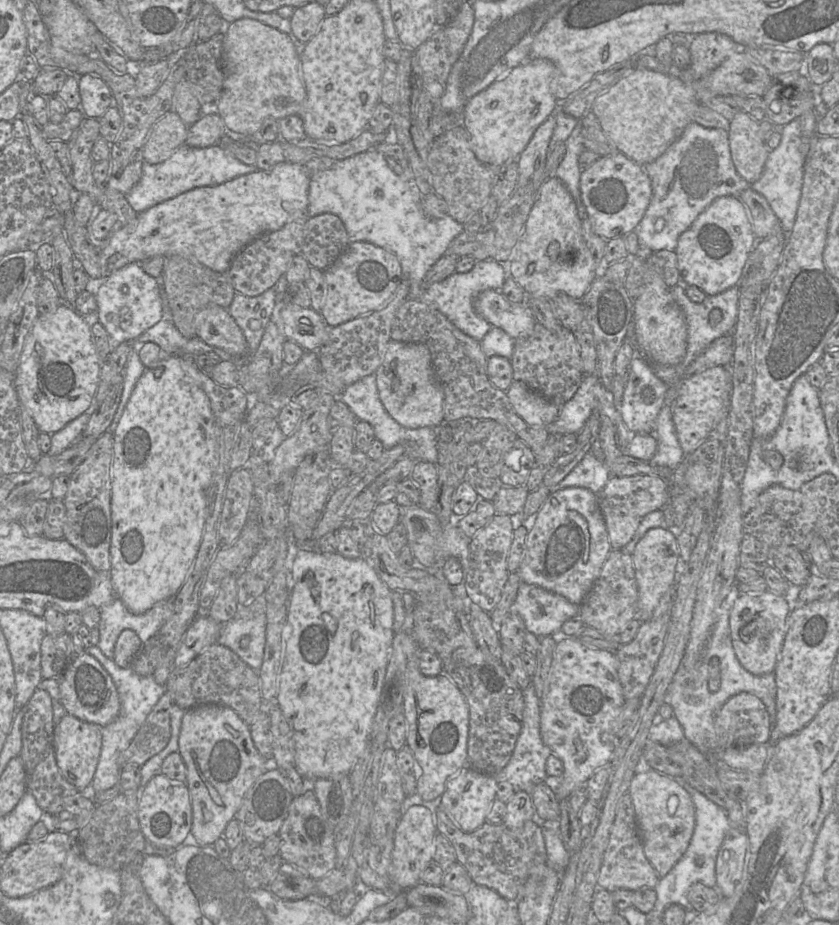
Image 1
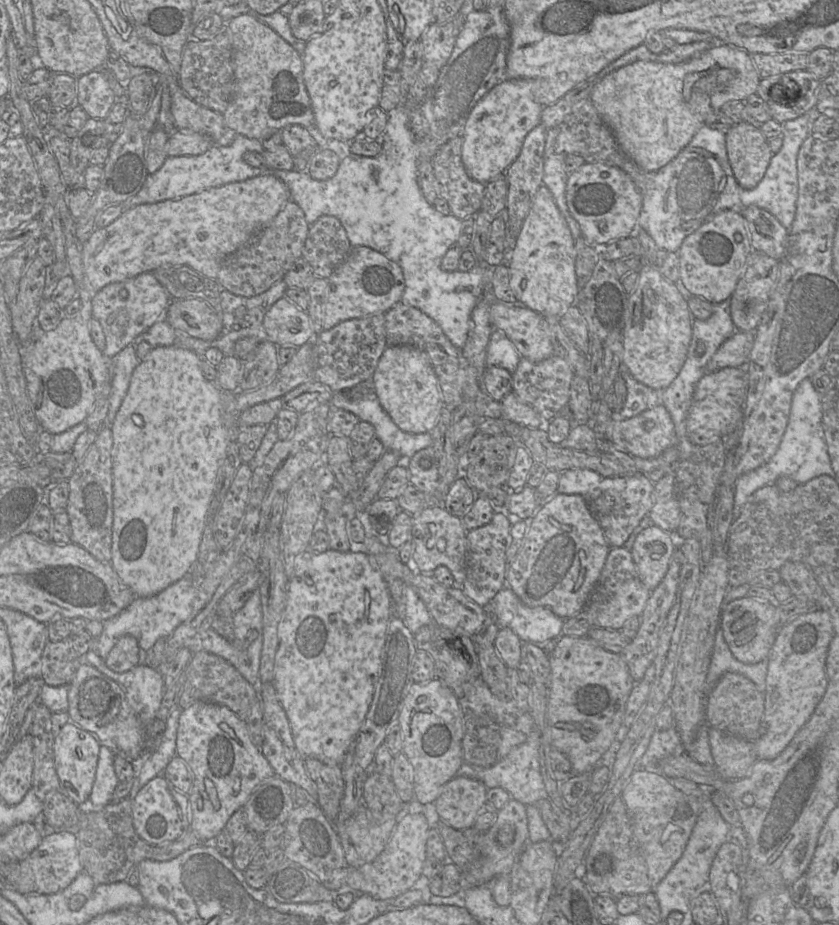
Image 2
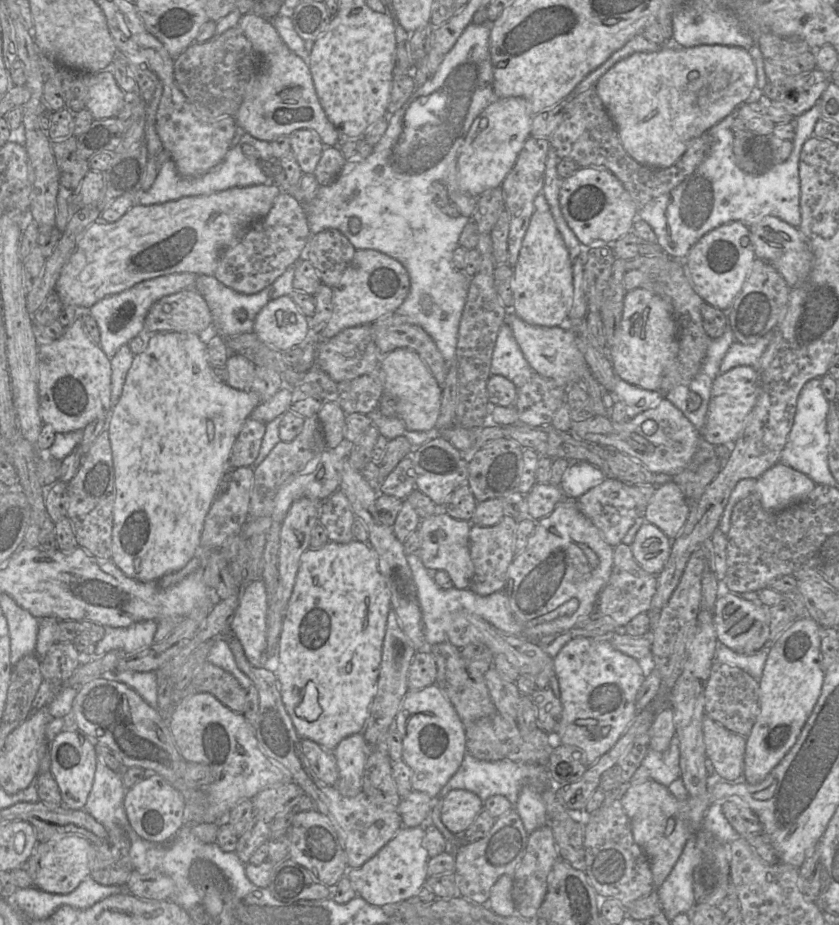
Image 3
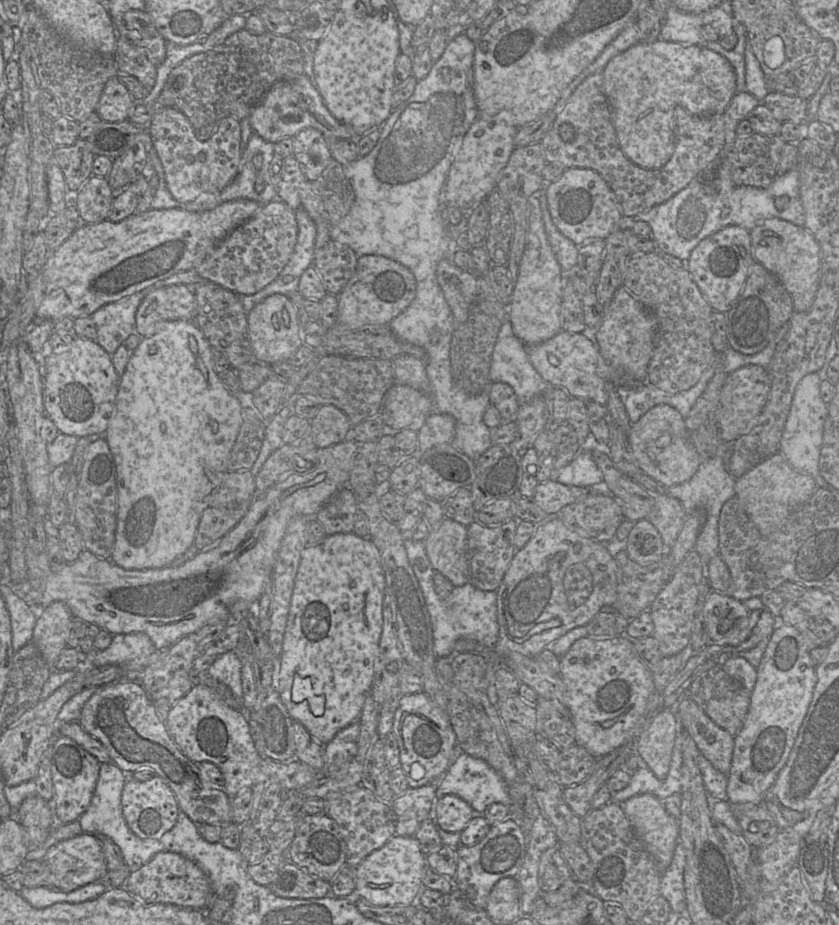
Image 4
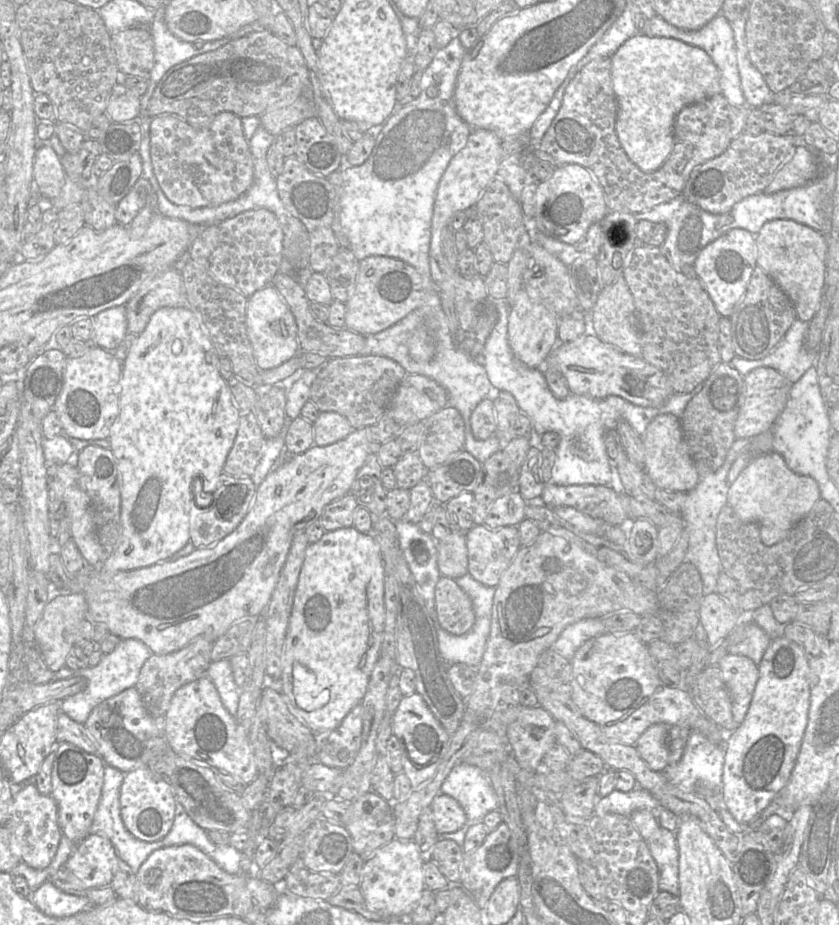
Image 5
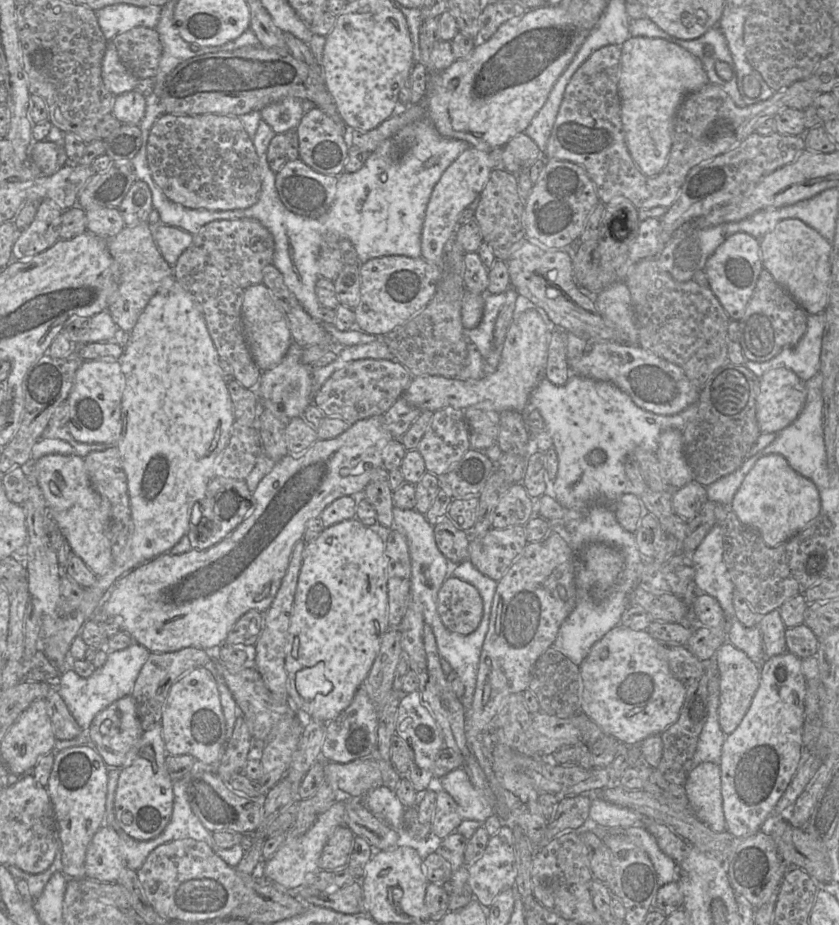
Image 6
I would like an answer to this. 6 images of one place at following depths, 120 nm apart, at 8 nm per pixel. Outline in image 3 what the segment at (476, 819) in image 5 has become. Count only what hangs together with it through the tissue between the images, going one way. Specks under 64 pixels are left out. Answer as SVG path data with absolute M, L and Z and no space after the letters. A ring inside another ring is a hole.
M466 752L459 769L444 785L438 797L432 799L434 801L443 799L453 789L465 789L477 794L483 802L490 796L503 795L514 807L517 803L519 792L525 784L533 785L540 793L550 785L555 785L551 782L547 767L532 763L515 762L507 758L496 761L484 761Z

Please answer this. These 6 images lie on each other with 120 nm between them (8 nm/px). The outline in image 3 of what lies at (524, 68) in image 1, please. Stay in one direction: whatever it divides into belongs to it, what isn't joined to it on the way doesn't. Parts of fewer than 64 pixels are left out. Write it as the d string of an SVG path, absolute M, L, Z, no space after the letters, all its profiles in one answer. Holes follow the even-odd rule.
M522 97L496 98L473 121L457 158L458 182L463 191L479 197L486 190L501 186L504 178L514 166L517 157L530 136L532 117L528 104Z

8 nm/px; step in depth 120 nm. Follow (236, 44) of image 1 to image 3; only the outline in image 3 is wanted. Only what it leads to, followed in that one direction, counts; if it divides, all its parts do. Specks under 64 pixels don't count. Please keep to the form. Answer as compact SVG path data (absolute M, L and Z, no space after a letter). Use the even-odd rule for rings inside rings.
M243 14L238 26L263 59L263 66L246 84L241 106L234 117L238 127L269 143L279 136L289 136L293 131L305 128L316 132L324 147L339 145L340 133L320 104L307 63L286 45L269 19Z

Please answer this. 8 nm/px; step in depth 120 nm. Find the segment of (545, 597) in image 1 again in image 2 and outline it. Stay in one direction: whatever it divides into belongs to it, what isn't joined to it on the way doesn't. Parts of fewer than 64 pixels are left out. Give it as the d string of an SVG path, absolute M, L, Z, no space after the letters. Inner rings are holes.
M510 587L502 588L493 599L483 607L488 616L492 616L499 627L513 630L521 641L541 645L547 654L551 654L556 641L562 635L564 619L545 607L529 607L513 592Z

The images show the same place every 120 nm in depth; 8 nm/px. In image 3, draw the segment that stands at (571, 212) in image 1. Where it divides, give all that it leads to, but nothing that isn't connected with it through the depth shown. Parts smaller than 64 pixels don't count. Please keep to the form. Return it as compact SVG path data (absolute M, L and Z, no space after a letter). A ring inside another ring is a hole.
M540 192L534 199L533 212L524 235L511 281L512 312L531 325L554 327L565 325L573 302L572 262L559 233L545 196Z

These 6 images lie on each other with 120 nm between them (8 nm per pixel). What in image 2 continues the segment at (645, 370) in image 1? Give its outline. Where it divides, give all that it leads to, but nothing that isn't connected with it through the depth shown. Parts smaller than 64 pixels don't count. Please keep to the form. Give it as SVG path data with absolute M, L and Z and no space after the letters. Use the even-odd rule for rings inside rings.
M621 365L620 373L627 387L625 404L620 412L613 411L613 419L627 419L647 409L662 404L662 391L657 391L637 381L631 373Z

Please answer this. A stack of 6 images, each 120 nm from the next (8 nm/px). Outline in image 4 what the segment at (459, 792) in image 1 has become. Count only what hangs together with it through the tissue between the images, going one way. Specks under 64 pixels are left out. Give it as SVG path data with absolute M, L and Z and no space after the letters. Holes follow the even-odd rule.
M447 794L434 802L435 825L450 833L462 832L477 815L480 814L468 802L454 794Z

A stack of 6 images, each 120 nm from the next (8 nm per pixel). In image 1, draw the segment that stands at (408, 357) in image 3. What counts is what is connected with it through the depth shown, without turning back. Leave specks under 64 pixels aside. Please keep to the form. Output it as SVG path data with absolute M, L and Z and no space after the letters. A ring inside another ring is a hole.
M391 339L375 376L383 406L400 425L406 428L437 428L445 423L443 388L425 344Z

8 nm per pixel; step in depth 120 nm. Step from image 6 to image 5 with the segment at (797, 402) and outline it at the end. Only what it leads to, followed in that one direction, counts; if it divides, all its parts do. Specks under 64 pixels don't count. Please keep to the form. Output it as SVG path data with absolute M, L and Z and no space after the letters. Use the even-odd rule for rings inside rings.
M759 367L746 374L744 376L744 401L734 425L736 439L751 439L772 429L786 406L790 388L791 383L773 368Z

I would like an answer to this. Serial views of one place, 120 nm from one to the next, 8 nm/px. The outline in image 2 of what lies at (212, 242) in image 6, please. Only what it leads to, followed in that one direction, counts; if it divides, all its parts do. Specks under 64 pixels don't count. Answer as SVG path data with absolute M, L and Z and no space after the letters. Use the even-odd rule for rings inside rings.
M289 200L266 227L224 259L217 282L229 292L243 297L253 297L265 292L283 279L294 261L302 257L309 226L303 210L293 200Z

